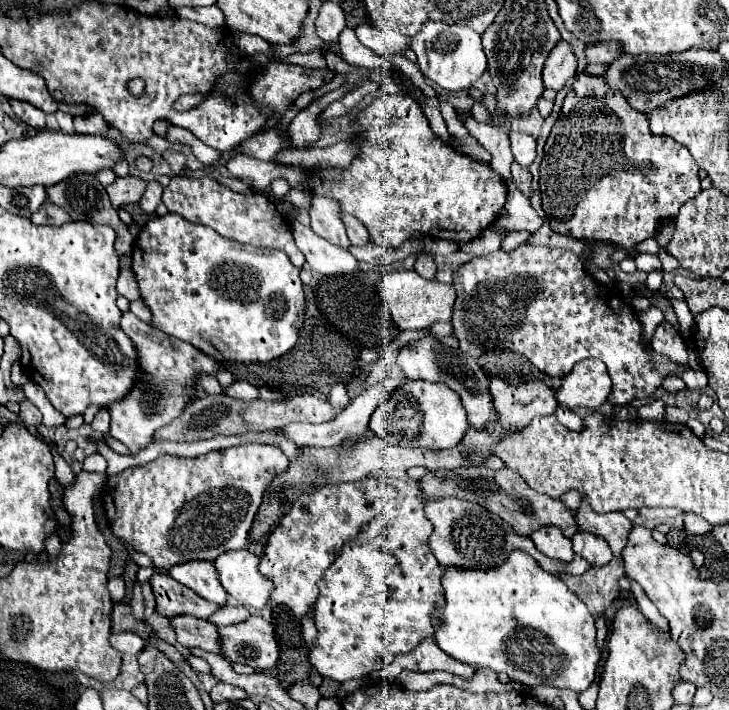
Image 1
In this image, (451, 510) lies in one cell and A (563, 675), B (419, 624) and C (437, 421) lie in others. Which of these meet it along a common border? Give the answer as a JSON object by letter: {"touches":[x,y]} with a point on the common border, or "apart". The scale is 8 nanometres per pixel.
{"A":{"touches":[504,561]},"B":{"touches":[429,535]},"C":"apart"}

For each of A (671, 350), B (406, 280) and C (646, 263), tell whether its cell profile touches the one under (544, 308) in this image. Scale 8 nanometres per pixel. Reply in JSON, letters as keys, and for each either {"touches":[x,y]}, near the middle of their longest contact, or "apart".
{"A":{"touches":[668,358]},"B":{"touches":[454,302]},"C":"apart"}

